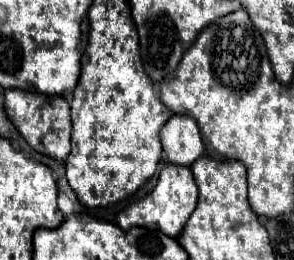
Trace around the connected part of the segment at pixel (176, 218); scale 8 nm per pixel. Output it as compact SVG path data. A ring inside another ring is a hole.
M168 162L162 168L152 192L148 192L146 196L142 196L136 202L130 202L124 210L120 210L116 216L116 222L124 230L130 230L132 226L144 226L144 228L154 228L154 230L160 230L160 232L176 238L182 232L190 214L194 212L196 200L198 200L198 188L194 184L190 168Z

